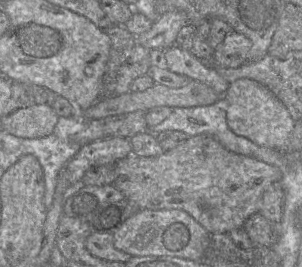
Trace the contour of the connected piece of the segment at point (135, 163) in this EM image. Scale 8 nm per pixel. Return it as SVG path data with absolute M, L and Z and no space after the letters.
M200 134L188 137L184 142L175 148L164 152L159 156L143 157L130 154L115 163L115 178L112 185L119 190L124 197L139 206L140 209L161 210L161 209L179 209L187 212L199 224L201 224L210 234L228 234L233 229L242 228L245 221L253 214L259 213L262 196L264 192L272 185L279 185L281 180L281 171L270 164L259 161L253 157L240 155L226 149L218 140L207 134Z

